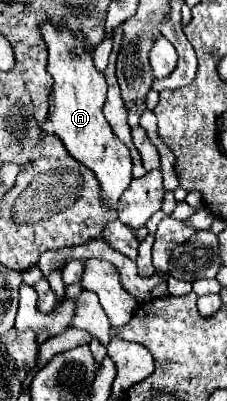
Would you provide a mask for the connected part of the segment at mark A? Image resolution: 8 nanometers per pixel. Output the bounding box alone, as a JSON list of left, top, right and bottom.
[40,20,132,209]

